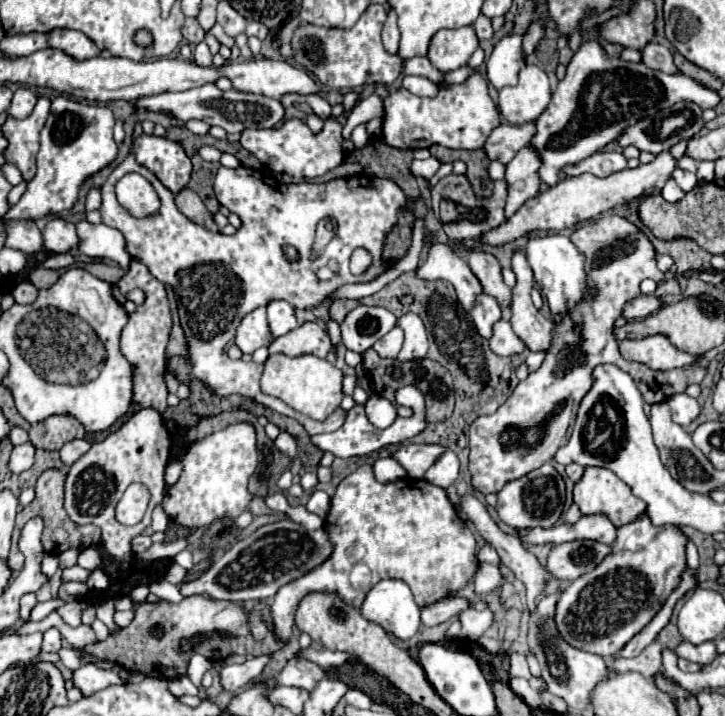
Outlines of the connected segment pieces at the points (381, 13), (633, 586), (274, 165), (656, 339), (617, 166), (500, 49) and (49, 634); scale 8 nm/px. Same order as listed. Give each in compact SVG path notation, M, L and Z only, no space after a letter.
M370 5L362 17L350 29L326 29L310 23L300 23L294 29L292 47L296 51L294 59L298 65L314 73L322 85L334 89L362 89L370 83L390 85L402 73L402 59L390 55L382 47L380 31L386 21L386 11L382 5Z
M642 515L638 521L632 521L630 525L618 527L618 537L614 541L612 553L594 571L574 579L562 591L554 615L556 629L558 633L562 633L562 639L568 645L574 645L576 649L600 657L614 657L618 649L622 649L658 613L670 591L678 585L680 575L686 567L684 547L686 547L686 537L678 527L674 525L656 527L646 515Z
M334 117L324 121L324 127L320 133L312 133L310 127L300 119L284 121L282 125L276 125L274 129L244 129L240 143L246 151L254 153L268 169L286 173L290 177L314 179L328 173L330 169L338 167L344 161L342 125Z
M650 335L644 339L624 339L620 341L620 353L628 361L638 361L650 369L680 369L694 363L694 355L678 351L668 337Z
M598 151L598 153L590 155L590 157L582 159L576 165L564 167L564 173L568 177L584 175L584 173L592 173L596 177L608 177L608 175L612 175L616 171L626 169L626 165L628 165L628 159L622 153L616 153L616 151Z
M508 35L504 37L492 51L490 59L486 61L488 69L488 81L496 87L502 89L506 85L516 85L518 73L524 67L524 45L522 45L522 35Z
M56 627L48 629L48 631L44 633L42 651L58 651L58 649L60 649L60 639L62 639L62 635L60 635L60 631L58 631Z

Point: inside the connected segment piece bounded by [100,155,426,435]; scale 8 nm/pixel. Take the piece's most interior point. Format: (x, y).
(217, 278)

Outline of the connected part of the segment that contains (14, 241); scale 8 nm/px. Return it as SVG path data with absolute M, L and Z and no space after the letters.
M8 221L6 245L20 249L26 255L38 253L42 251L42 231L34 221Z

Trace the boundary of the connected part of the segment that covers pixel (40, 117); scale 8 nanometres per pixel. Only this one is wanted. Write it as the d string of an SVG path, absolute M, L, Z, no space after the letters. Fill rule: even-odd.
M40 97L34 111L26 119L6 117L2 125L2 135L8 141L4 157L10 165L18 167L24 181L30 181L36 173L36 153L40 147L40 131L50 113L50 101Z

